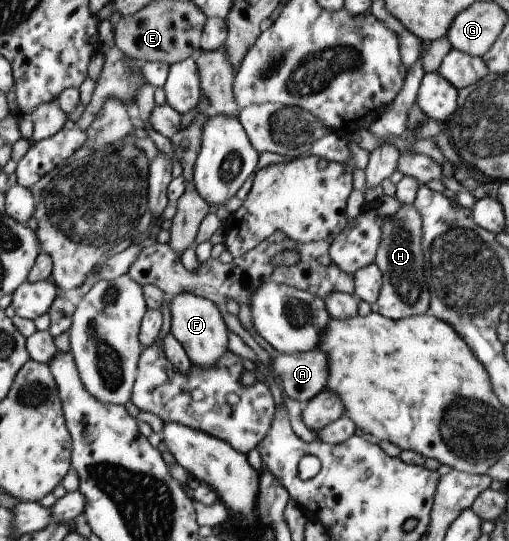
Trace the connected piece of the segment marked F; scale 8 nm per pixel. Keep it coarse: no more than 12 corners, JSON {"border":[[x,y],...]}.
{"border":[[190,292],[170,299],[169,331],[191,363],[215,366],[228,332],[219,307]]}

